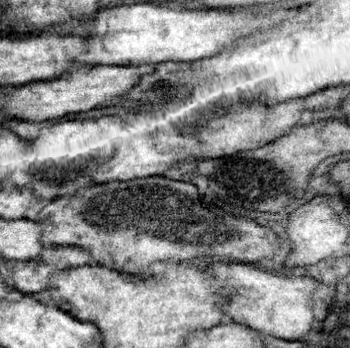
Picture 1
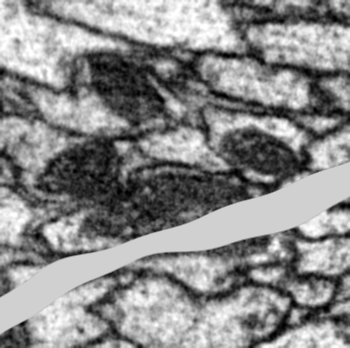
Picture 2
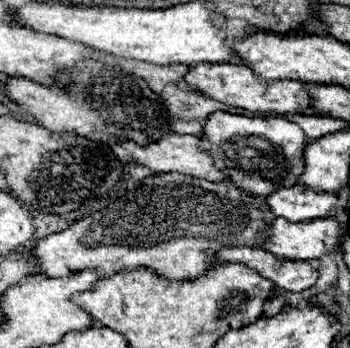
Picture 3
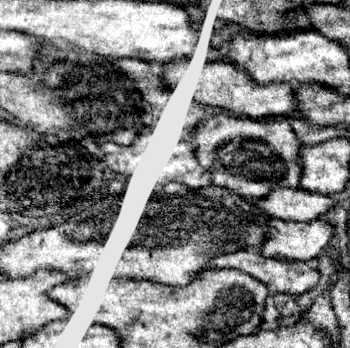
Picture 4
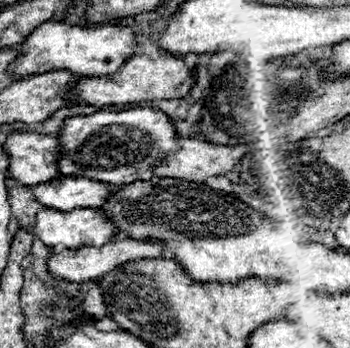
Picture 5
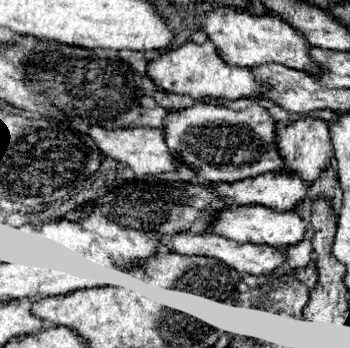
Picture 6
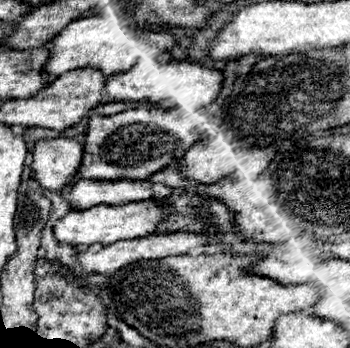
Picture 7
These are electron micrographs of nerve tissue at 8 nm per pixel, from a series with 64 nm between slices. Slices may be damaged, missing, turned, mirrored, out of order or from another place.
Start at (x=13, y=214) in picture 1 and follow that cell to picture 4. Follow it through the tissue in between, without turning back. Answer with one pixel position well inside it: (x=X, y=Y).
(x=289, y=204)

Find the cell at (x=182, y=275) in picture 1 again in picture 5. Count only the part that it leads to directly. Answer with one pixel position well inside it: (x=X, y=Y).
(x=156, y=303)

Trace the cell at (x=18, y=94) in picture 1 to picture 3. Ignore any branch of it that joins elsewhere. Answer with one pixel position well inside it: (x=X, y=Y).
(x=234, y=85)

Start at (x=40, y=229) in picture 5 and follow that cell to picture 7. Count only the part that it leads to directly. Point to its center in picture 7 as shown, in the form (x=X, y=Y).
(x=104, y=224)

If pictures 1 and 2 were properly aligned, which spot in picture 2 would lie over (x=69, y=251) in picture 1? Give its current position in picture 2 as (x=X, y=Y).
(x=280, y=269)

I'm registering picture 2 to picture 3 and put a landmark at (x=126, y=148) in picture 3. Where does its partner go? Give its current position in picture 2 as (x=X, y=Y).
(x=117, y=139)

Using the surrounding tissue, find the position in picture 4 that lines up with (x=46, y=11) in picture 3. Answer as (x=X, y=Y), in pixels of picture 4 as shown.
(x=36, y=9)

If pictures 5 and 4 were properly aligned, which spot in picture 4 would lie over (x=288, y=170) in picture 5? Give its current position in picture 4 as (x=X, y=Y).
(x=46, y=162)

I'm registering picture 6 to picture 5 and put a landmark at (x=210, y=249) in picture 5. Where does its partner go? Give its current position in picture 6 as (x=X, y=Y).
(x=135, y=244)

